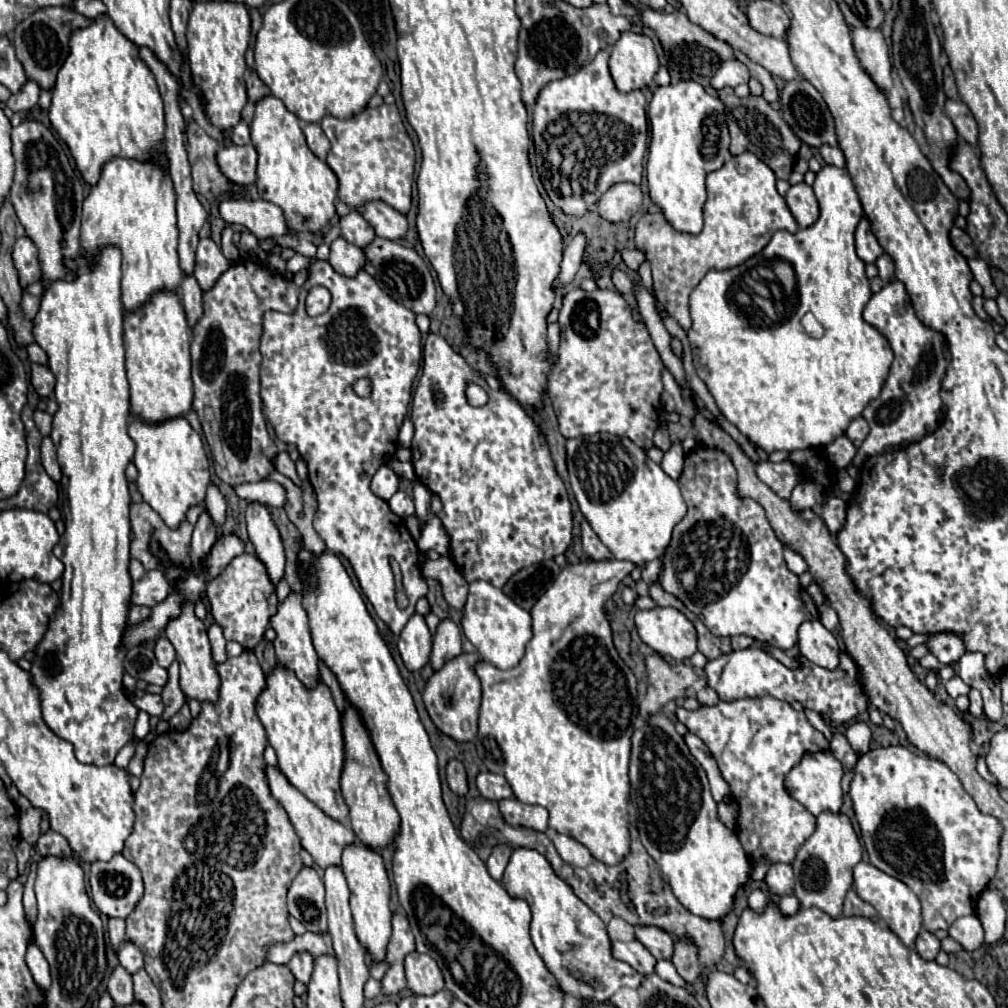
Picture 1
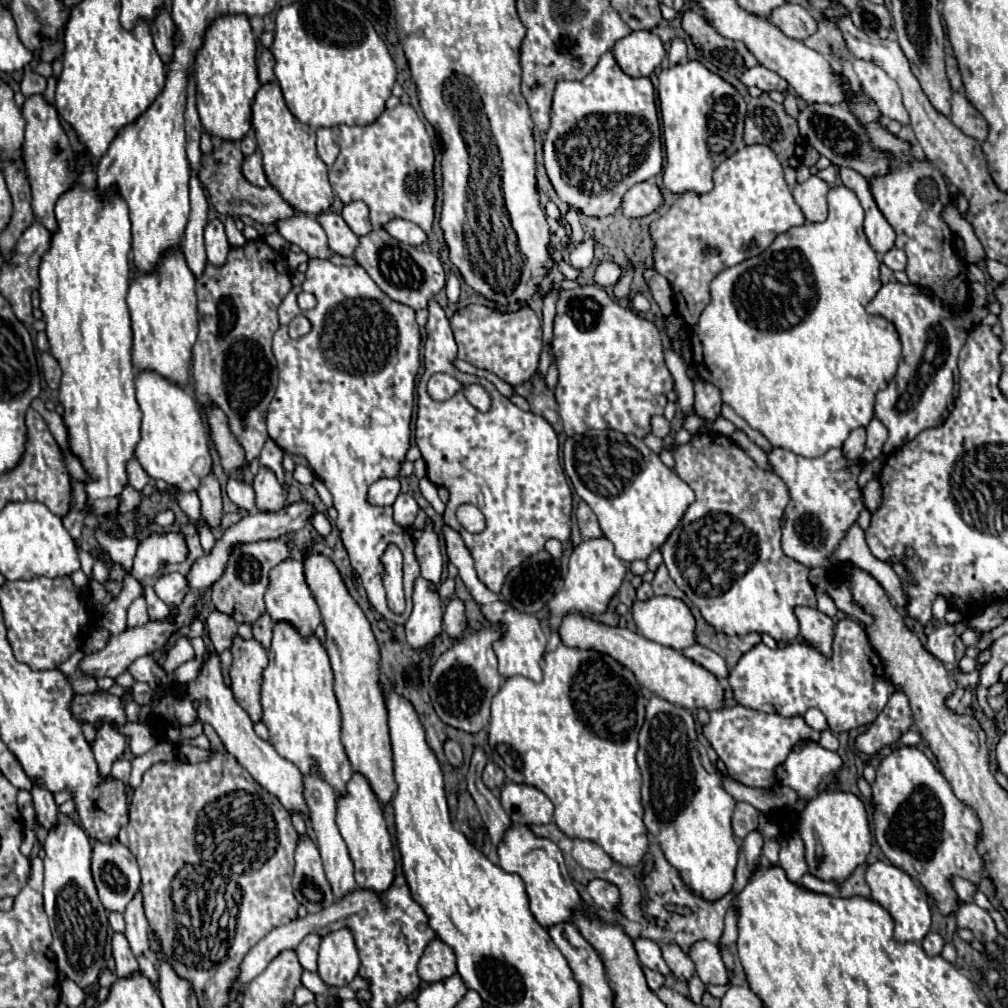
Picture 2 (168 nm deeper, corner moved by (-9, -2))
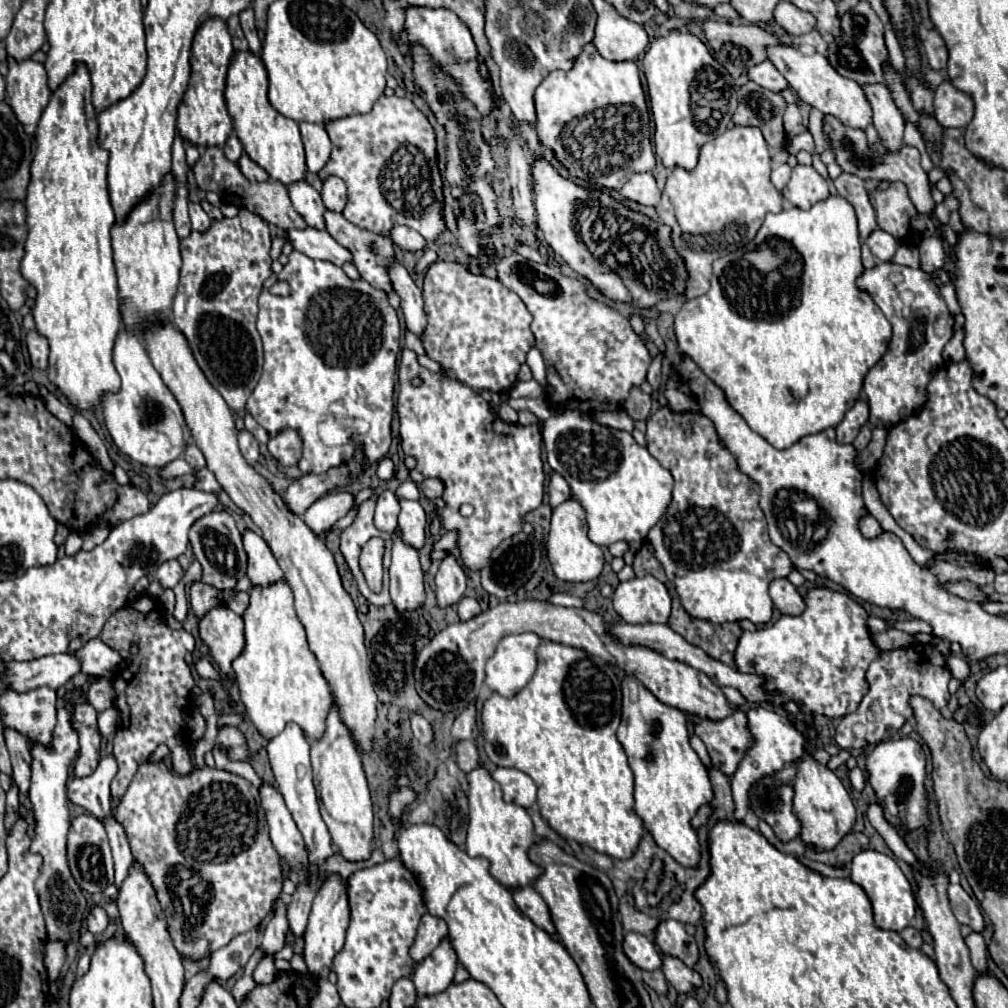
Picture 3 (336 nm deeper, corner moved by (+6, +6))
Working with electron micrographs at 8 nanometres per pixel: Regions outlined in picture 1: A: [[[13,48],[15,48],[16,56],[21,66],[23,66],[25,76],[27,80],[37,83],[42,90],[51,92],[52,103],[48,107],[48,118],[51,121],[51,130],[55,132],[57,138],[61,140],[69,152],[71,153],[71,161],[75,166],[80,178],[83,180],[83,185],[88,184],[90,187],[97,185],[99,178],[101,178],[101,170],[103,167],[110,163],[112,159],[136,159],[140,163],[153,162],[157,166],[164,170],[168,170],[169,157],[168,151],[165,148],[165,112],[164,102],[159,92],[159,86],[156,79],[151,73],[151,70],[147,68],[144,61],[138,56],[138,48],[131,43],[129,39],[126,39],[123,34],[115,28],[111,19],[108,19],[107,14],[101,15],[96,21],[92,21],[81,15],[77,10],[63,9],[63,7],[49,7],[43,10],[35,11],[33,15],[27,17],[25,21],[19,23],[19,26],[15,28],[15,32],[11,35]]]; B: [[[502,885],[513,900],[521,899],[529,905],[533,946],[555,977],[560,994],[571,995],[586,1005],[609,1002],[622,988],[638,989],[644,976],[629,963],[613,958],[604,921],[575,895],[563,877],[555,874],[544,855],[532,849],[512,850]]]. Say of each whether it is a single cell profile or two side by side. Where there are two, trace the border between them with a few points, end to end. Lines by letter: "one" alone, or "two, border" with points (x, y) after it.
A: two, border (92, 22), (84, 28), (77, 29), (70, 36), (69, 54), (58, 69), (51, 91)
B: one

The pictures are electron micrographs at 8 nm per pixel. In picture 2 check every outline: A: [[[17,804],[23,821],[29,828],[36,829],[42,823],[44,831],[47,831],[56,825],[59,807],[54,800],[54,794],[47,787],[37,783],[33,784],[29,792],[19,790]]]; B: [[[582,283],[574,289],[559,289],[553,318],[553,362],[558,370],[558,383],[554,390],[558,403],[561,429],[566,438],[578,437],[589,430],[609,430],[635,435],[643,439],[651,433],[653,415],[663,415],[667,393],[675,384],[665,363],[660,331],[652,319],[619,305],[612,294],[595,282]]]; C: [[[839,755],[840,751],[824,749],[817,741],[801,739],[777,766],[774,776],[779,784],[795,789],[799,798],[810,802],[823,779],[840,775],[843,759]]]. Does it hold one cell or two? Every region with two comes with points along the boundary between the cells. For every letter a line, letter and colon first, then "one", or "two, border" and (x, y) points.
A: two, border (29, 792), (32, 798), (36, 825)
B: one
C: one

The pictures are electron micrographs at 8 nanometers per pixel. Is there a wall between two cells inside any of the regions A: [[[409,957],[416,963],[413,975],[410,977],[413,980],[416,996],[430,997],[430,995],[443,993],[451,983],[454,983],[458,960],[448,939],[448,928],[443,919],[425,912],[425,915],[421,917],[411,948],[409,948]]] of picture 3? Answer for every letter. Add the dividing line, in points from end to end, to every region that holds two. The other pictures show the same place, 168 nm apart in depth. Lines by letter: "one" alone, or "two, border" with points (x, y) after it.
A: two, border (447, 938), (431, 952), (416, 964)

